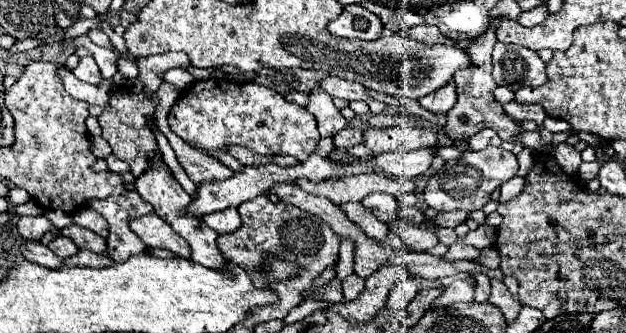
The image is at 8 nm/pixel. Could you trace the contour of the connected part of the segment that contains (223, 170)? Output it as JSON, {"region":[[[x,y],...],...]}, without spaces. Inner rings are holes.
{"region":[[[171,129],[165,131],[165,137],[173,143],[173,149],[177,153],[177,161],[181,163],[181,167],[185,169],[185,173],[189,175],[189,179],[195,185],[199,185],[199,181],[223,181],[223,177],[231,175],[229,167],[225,167],[217,159],[197,151],[195,147],[185,145],[181,141],[181,137],[171,133]]]}

